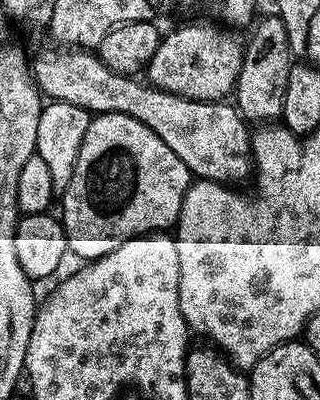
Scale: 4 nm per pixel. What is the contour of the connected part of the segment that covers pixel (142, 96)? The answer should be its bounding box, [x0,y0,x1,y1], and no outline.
[32,45,251,185]

